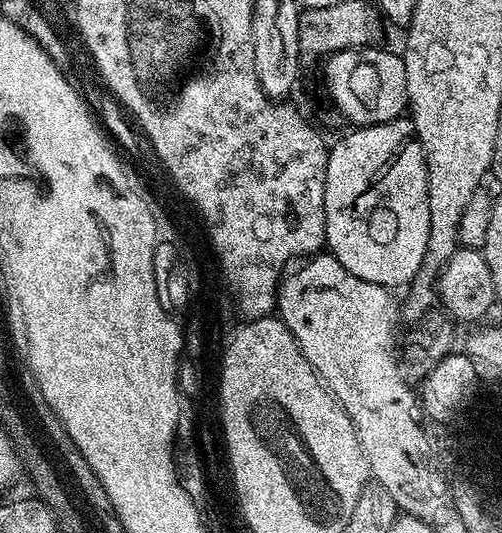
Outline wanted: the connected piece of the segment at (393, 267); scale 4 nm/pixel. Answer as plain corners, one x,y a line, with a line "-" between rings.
405,115
396,117
394,121
387,123
363,125
349,132
353,133
339,138
334,145
332,142
325,168
325,240
327,249
339,259
339,263
343,263
343,267
347,267
347,271
351,271
351,275
355,275
367,283
379,283
386,289
393,291
396,290
396,285
408,286
412,282
413,276
421,270
423,255
427,251
427,235
431,231
431,211
429,210
429,192
427,191
429,176
425,166
425,152
417,142
417,132
412,120

